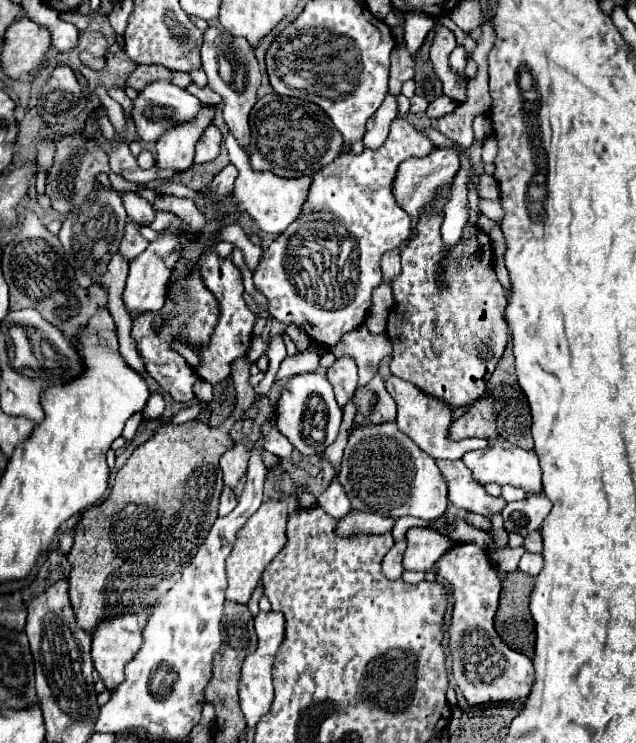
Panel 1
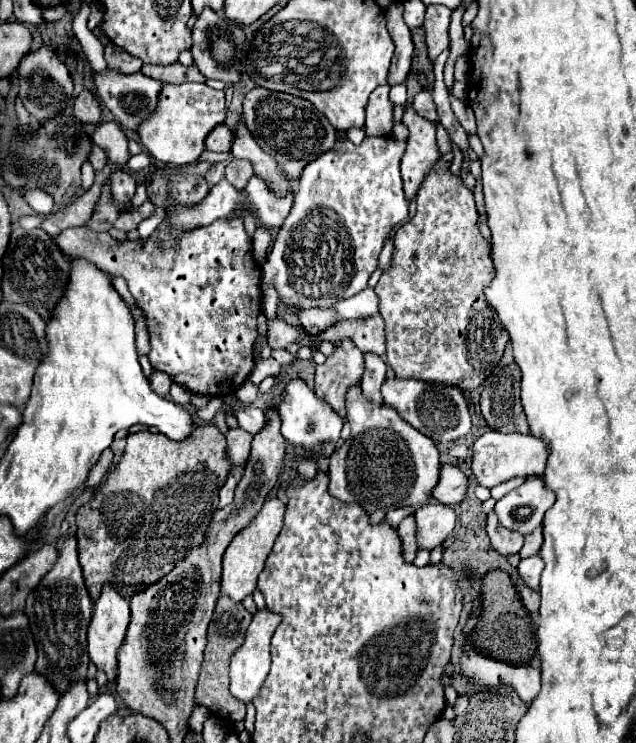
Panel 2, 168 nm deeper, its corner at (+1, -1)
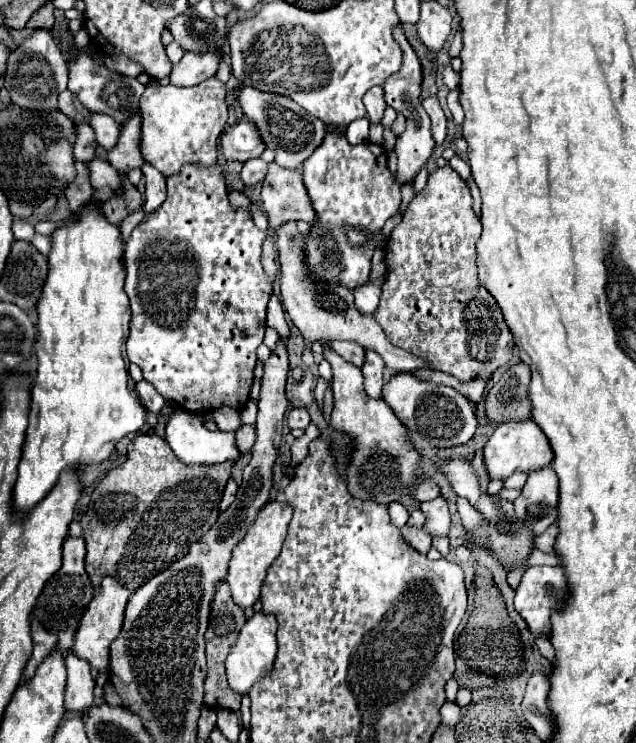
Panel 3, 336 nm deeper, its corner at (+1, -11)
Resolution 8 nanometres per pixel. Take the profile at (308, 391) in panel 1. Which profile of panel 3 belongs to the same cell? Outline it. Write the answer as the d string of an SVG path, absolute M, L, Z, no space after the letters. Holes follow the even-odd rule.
M294 407L288 413L288 427L290 429L306 429L310 423L310 417L306 415L304 407Z

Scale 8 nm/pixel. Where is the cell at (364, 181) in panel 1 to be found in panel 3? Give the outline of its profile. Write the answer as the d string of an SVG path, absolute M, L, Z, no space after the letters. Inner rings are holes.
M332 131L324 137L324 143L316 147L314 155L304 161L304 185L320 219L320 225L312 227L306 235L308 269L312 269L316 279L354 289L368 281L374 247L370 243L364 247L350 247L342 225L354 223L368 231L382 227L400 207L400 183L396 183L396 177L388 171L386 155L378 145L350 145L344 133Z

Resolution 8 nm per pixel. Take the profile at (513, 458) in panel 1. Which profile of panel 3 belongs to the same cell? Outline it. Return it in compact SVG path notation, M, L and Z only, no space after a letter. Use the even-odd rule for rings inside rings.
M524 419L524 421L504 421L496 427L494 435L490 437L490 441L484 447L484 461L486 461L486 469L490 473L490 479L500 477L506 479L510 477L514 471L524 471L530 473L534 469L546 467L552 461L552 447L548 443L548 437L544 435L544 431L540 431L540 427L536 425L536 421Z

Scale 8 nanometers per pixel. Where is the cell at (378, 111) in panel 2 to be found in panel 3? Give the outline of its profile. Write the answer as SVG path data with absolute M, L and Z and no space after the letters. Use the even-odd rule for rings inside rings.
M370 87L364 95L364 105L366 105L366 111L368 111L368 119L372 123L380 123L384 109L386 109L384 89L382 87Z

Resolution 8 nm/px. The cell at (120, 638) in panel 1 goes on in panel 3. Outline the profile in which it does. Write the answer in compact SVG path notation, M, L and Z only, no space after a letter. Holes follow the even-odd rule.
M108 577L102 579L100 589L94 593L92 601L88 603L88 609L84 609L84 615L80 617L80 627L76 629L76 641L72 643L72 653L80 659L86 659L96 671L108 671L110 663L110 643L118 637L124 621L124 609L128 601L130 591L116 583L116 579Z

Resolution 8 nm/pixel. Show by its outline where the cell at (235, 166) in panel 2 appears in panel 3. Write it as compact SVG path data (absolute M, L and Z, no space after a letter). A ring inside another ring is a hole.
M256 157L256 159L250 159L250 161L244 163L244 169L242 169L240 177L242 177L246 187L252 187L252 185L256 185L264 179L266 171L268 171L268 163L262 157Z

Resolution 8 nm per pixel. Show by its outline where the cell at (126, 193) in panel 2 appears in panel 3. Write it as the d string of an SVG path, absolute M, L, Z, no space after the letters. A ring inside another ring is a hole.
M96 155L96 159L88 161L88 169L90 169L90 183L94 189L94 199L106 201L120 191L120 175L106 159Z

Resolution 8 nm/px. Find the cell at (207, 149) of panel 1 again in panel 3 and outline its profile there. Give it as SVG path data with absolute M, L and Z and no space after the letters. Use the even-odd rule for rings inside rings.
M242 117L222 135L220 147L226 159L242 161L242 163L260 157L262 151L266 149L264 141L260 139L260 133L256 131L256 125L248 117Z

